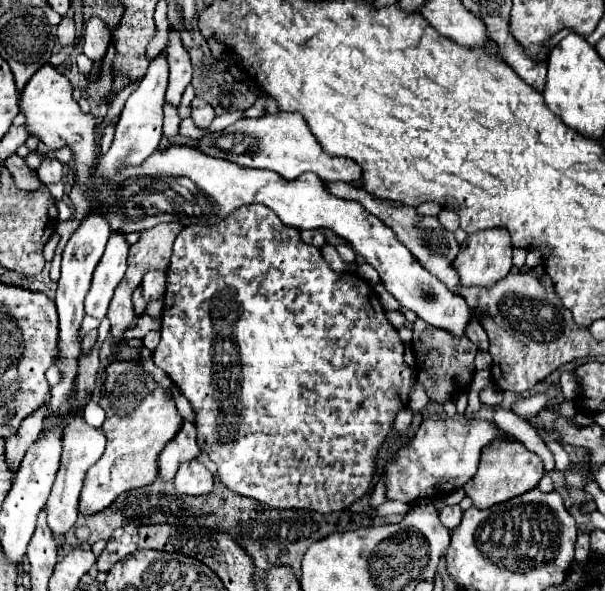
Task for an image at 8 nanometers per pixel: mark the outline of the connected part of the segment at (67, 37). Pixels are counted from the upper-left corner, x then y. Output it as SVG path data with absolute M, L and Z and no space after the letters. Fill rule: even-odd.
M63 19L57 25L57 41L61 47L69 47L75 41L75 23L73 19Z

